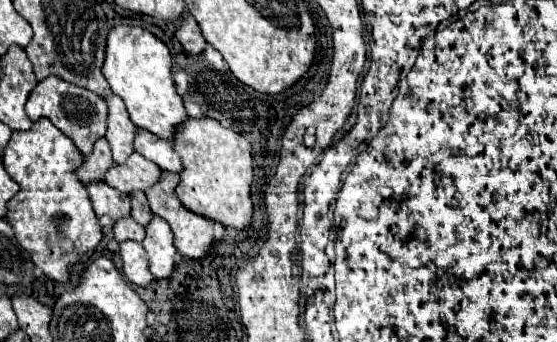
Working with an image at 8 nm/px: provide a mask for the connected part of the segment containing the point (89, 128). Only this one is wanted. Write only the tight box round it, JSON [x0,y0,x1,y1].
[26,77,108,155]

